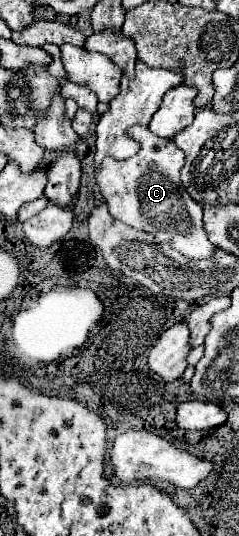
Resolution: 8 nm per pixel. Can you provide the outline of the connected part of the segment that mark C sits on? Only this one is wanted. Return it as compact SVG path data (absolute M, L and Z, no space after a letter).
M134 125L127 130L127 134L140 144L137 155L133 155L131 159L113 159L113 157L105 157L103 165L99 165L99 171L95 175L97 179L97 187L111 211L111 215L119 221L123 221L129 227L135 229L143 229L147 233L153 233L155 239L159 243L169 241L173 245L173 249L177 249L179 253L183 253L189 259L209 259L215 253L215 245L209 243L207 233L203 229L203 209L199 203L195 203L191 199L191 195L185 193L185 187L179 183L179 171L185 163L185 153L170 141L170 139L159 138L151 133L148 127Z

